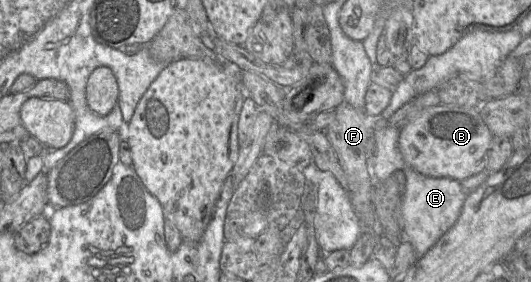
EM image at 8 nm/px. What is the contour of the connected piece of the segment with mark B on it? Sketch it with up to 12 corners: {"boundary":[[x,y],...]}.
{"boundary":[[436,104],[400,129],[418,173],[485,170],[493,137],[479,107]]}

